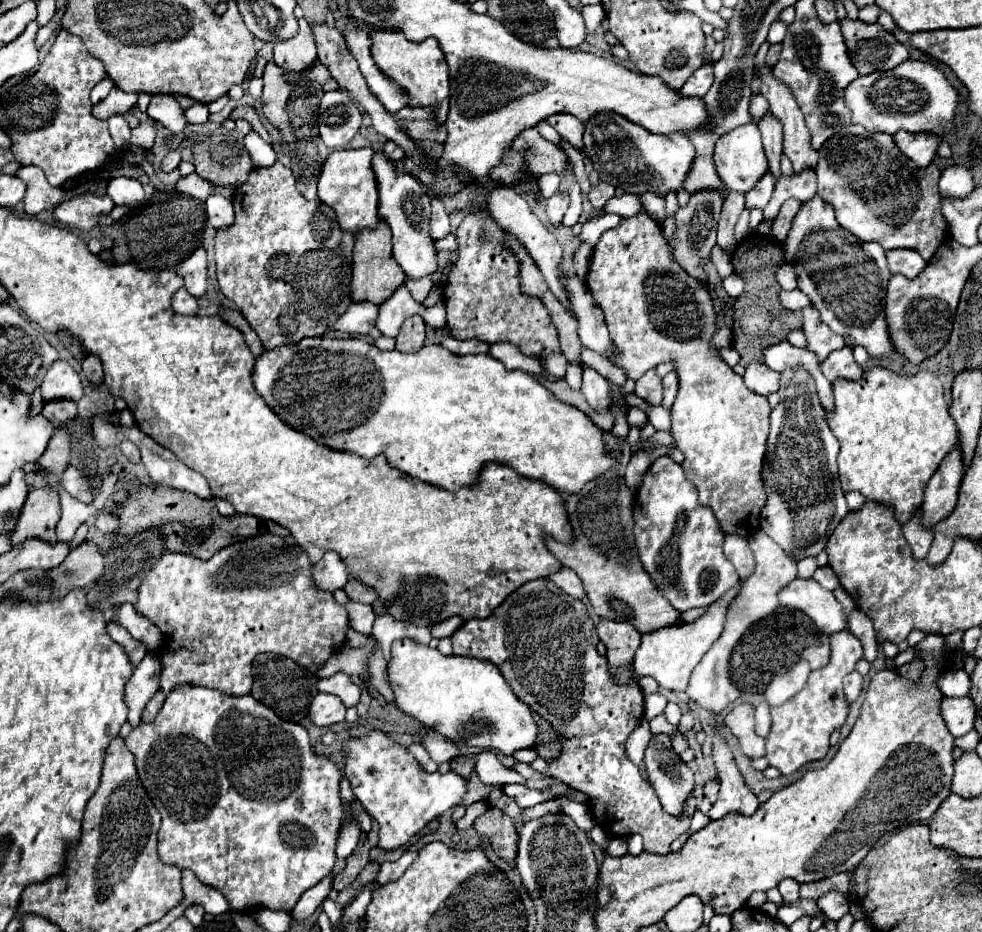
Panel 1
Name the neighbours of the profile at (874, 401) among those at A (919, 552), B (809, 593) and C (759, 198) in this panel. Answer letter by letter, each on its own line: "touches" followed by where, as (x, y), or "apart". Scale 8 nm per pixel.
A: touches (912, 516)
B: apart
C: apart

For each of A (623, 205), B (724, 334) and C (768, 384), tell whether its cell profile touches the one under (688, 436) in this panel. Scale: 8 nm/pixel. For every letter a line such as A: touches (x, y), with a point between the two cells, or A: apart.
A: touches (634, 215)
B: touches (711, 339)
C: touches (752, 390)

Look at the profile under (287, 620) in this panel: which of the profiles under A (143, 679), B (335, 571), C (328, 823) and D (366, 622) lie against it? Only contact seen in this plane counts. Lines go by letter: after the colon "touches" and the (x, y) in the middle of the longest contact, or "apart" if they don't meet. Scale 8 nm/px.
A: touches (157, 688)
B: touches (314, 583)
C: touches (193, 685)
D: touches (347, 616)

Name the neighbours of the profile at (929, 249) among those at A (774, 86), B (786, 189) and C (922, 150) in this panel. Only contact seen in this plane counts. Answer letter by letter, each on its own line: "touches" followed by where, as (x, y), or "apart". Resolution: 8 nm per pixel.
A: touches (817, 159)
B: touches (815, 181)
C: touches (907, 156)

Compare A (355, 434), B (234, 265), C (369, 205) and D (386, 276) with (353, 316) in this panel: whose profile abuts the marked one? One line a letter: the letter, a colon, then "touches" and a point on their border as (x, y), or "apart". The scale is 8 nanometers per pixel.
A: touches (359, 336)
B: touches (340, 315)
C: apart
D: touches (366, 301)

